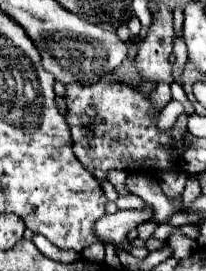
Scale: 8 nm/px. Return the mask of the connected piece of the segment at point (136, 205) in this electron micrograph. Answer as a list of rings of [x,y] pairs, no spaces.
[[[128,193],[128,195],[120,195],[118,199],[116,199],[116,205],[118,205],[118,209],[120,210],[128,210],[128,209],[140,209],[140,207],[144,207],[146,203],[138,197],[138,195],[132,195],[132,193]]]

